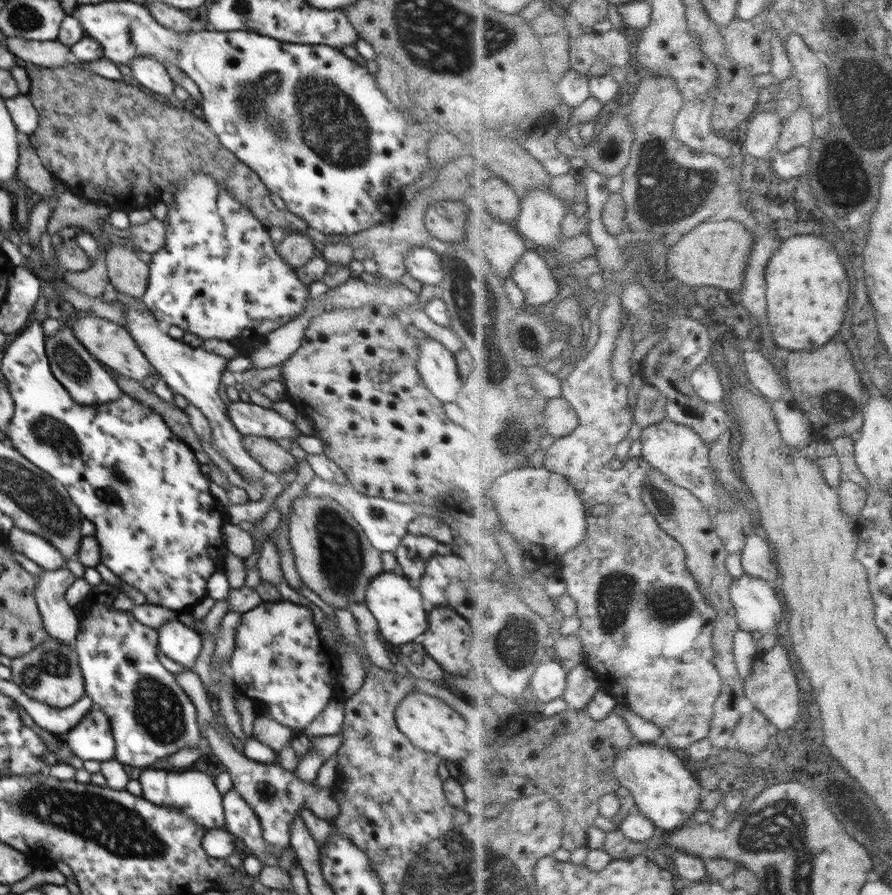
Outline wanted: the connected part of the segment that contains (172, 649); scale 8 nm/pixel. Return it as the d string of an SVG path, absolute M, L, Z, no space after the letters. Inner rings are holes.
M176 618L166 621L160 629L159 650L170 660L178 662L187 670L195 672L195 660L201 651L201 637L194 629L180 623Z

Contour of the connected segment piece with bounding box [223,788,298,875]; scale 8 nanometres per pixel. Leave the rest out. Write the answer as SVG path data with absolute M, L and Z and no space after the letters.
M234 788L223 794L224 830L241 840L250 849L252 856L256 856L263 866L273 866L285 870L290 875L289 868L298 862L298 856L292 846L284 853L274 855L266 845L261 834L258 817L253 814L245 798Z

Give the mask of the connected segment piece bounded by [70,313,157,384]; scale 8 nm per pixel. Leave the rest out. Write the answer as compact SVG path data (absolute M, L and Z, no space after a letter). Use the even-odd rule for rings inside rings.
M93 313L78 317L78 320L74 321L70 328L86 351L109 370L126 376L128 379L136 380L140 384L149 376L157 374L156 370L152 368L152 364L146 360L146 356L140 352L140 348L136 346L136 342L122 325L106 318L97 317Z

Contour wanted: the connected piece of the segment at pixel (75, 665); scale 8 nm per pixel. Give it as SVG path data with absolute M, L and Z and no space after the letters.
M48 637L30 652L11 660L11 680L26 696L54 708L65 709L76 704L85 695L85 688L77 657L73 657L70 649L71 646Z

